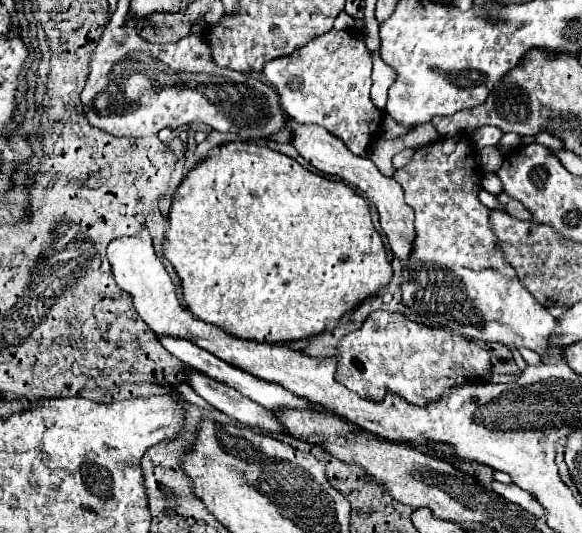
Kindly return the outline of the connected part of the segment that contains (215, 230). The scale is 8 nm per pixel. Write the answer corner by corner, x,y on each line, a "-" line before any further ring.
250,141
223,144
217,154
209,154
185,176
185,180
173,194
173,204
169,210
169,224
167,224
163,248
165,248
165,258
173,264
177,276
181,278
183,300
193,316
217,328
223,328
223,332
231,336
249,338
255,342
269,342
269,344
309,338
317,332
331,328
345,312
353,310
363,300
377,296
391,282
391,276
393,276
393,268
387,260
385,246
371,220
369,202
361,194
357,194
353,188
349,188
343,182
335,182
335,180
329,180
325,176
305,170
301,164
297,164
293,158
281,152
275,152
266,145

